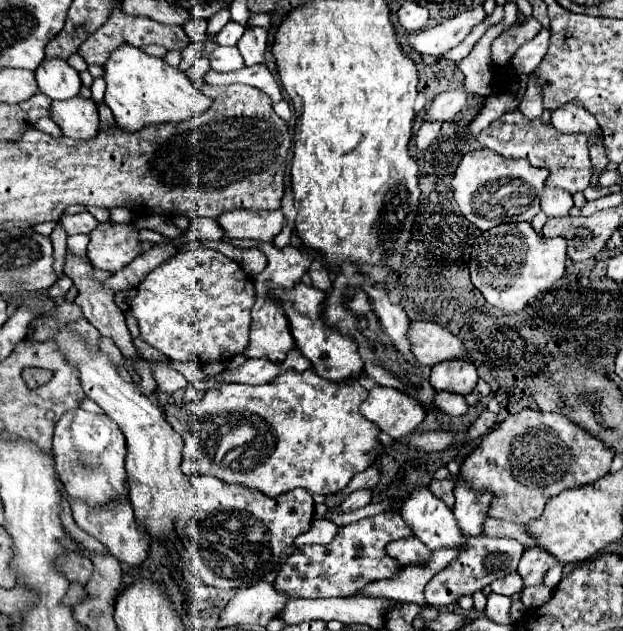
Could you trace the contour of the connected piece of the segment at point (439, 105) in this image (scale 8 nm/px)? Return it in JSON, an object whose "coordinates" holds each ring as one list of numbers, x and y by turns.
{"coordinates":[[462,89,440,93,426,111,426,121,450,121,462,109,464,101,466,93]]}

